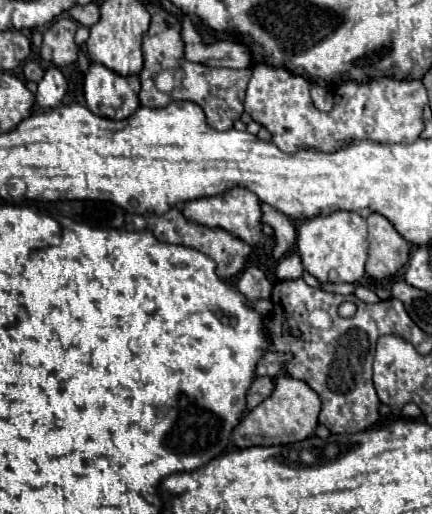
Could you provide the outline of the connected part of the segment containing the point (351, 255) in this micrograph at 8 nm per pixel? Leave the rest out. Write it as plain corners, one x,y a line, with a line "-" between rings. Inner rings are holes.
333,212
305,220
297,230
297,252
303,268
319,282
359,282
367,260
367,224
355,212

